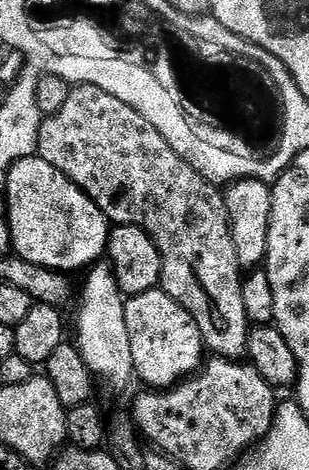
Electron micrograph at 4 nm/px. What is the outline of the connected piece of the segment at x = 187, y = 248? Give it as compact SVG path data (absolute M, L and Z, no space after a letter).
M80 83L71 90L69 98L66 99L66 103L63 104L60 111L52 116L45 116L43 120L41 120L38 156L42 159L46 159L46 163L50 163L50 167L58 167L58 171L62 171L62 175L69 177L70 180L104 212L105 217L108 218L113 226L133 225L148 233L148 238L156 244L160 252L160 258L162 259L160 285L164 292L170 295L170 299L174 299L182 307L186 307L186 311L190 311L194 323L198 323L198 331L202 335L205 346L207 346L215 356L240 359L247 354L250 322L246 315L245 304L242 301L242 270L234 255L234 243L230 235L228 217L223 211L221 202L218 200L217 190L209 185L208 182L204 180L204 177L197 173L194 167L184 162L179 157L178 153L171 149L169 143L166 143L166 139L164 139L150 123L146 123L141 115L138 115L133 108L126 106L121 100L106 94L96 86Z

